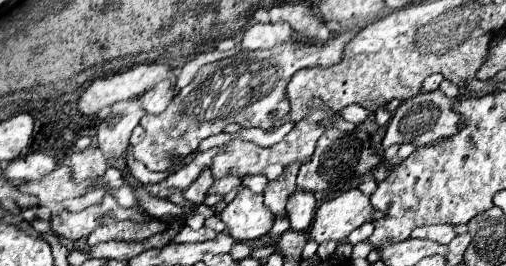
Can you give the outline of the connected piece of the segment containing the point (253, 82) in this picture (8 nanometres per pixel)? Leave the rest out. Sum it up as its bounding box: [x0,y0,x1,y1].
[133,27,361,171]

